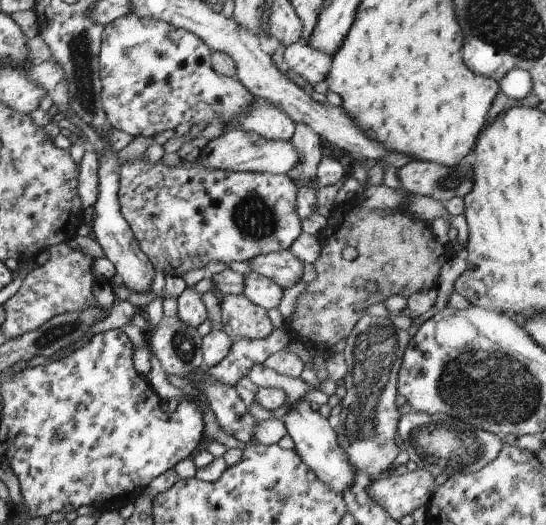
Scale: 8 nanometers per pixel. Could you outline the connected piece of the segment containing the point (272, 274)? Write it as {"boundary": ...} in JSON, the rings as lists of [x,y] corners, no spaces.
{"boundary":[[[290,250],[269,252],[249,260],[251,269],[276,283],[283,291],[299,283],[303,273],[303,263]]]}

